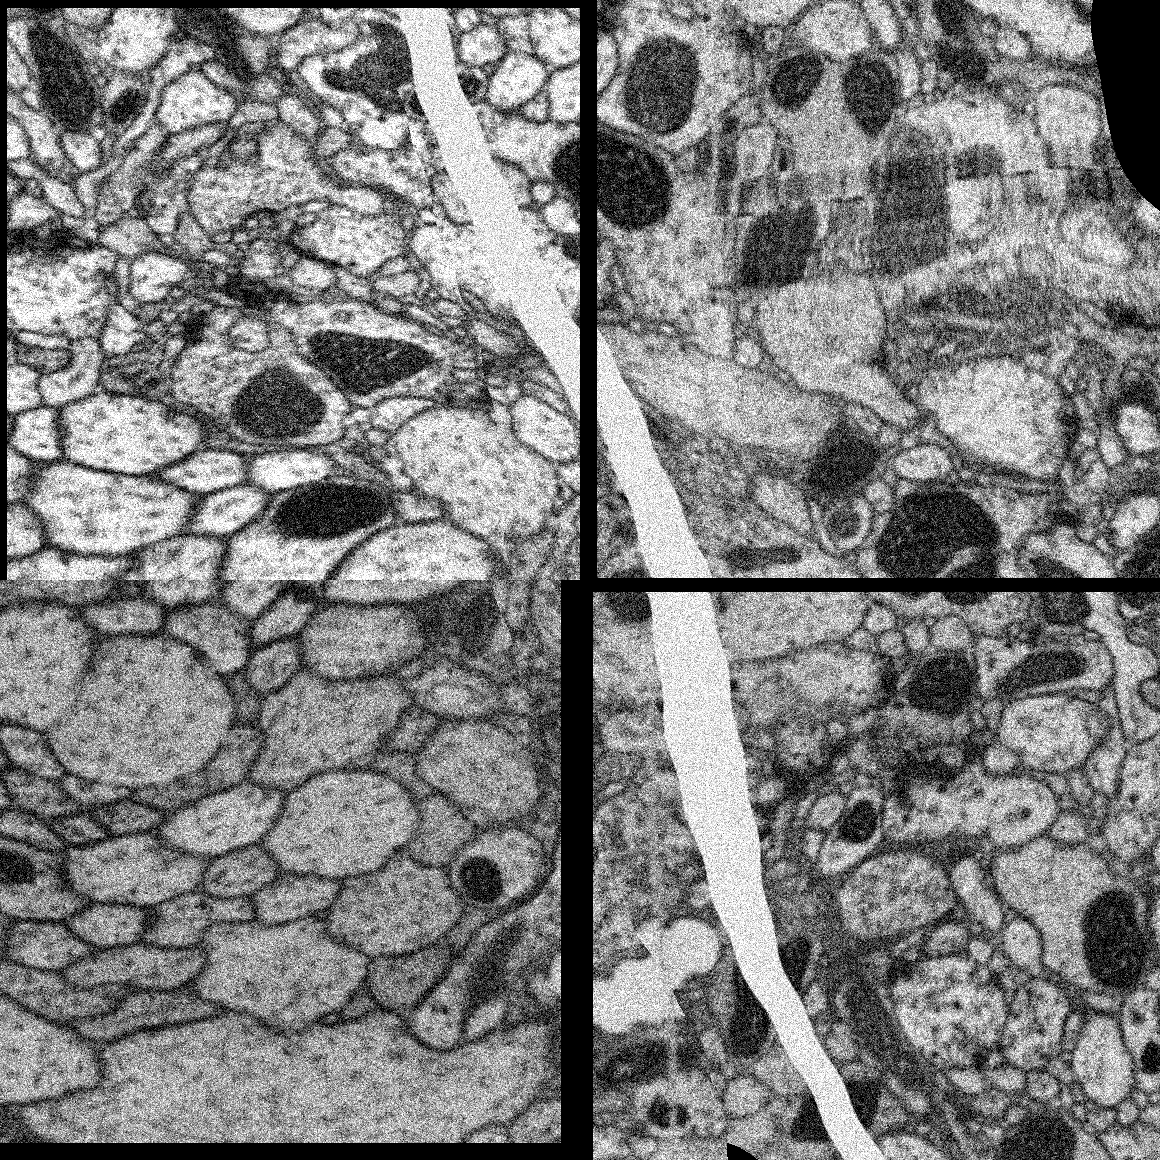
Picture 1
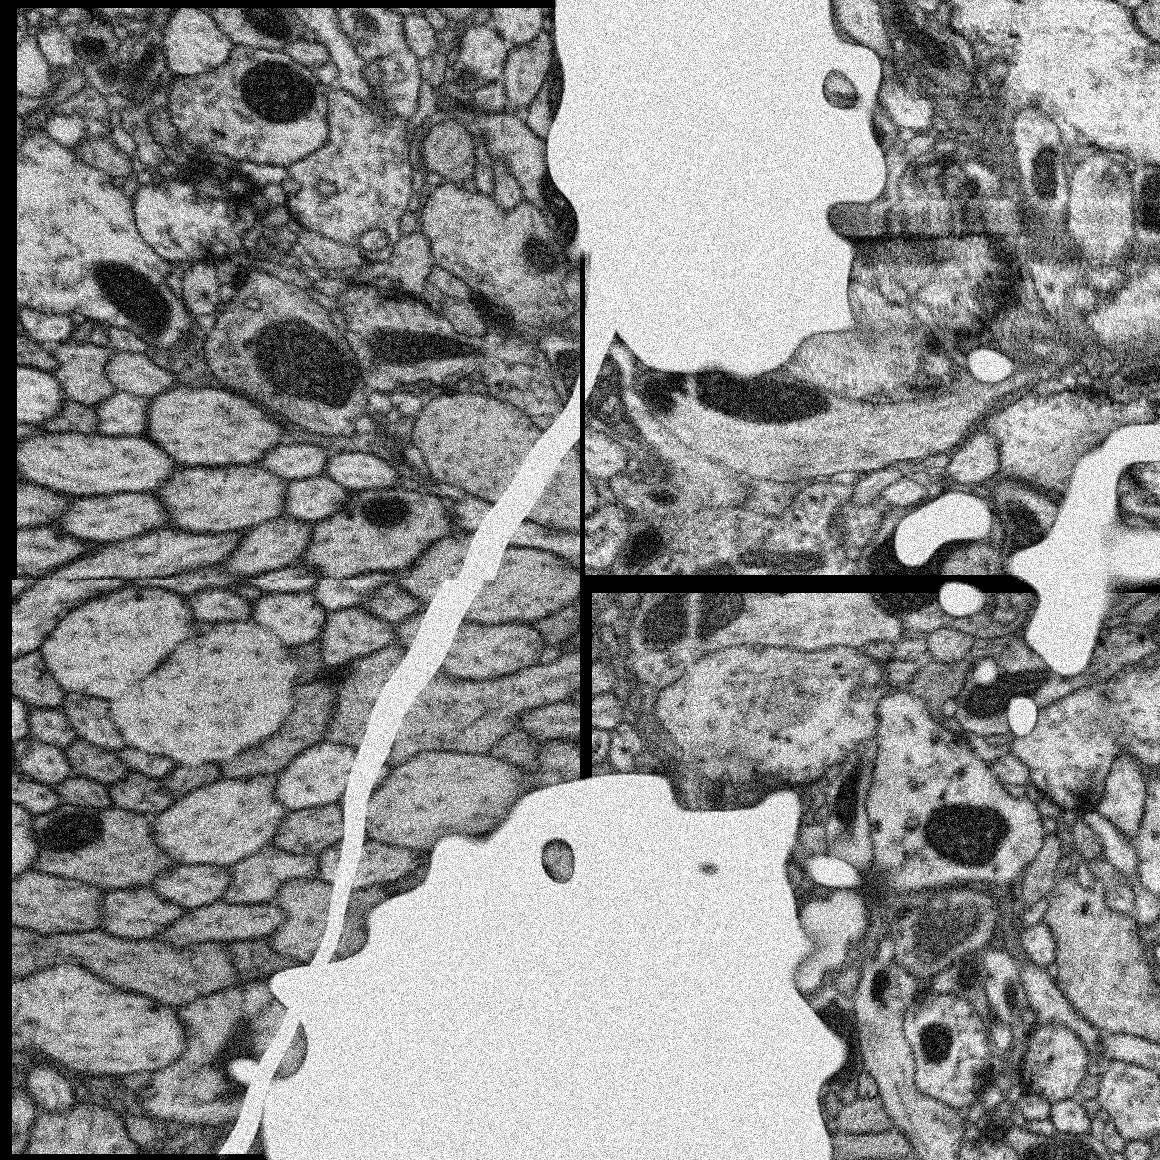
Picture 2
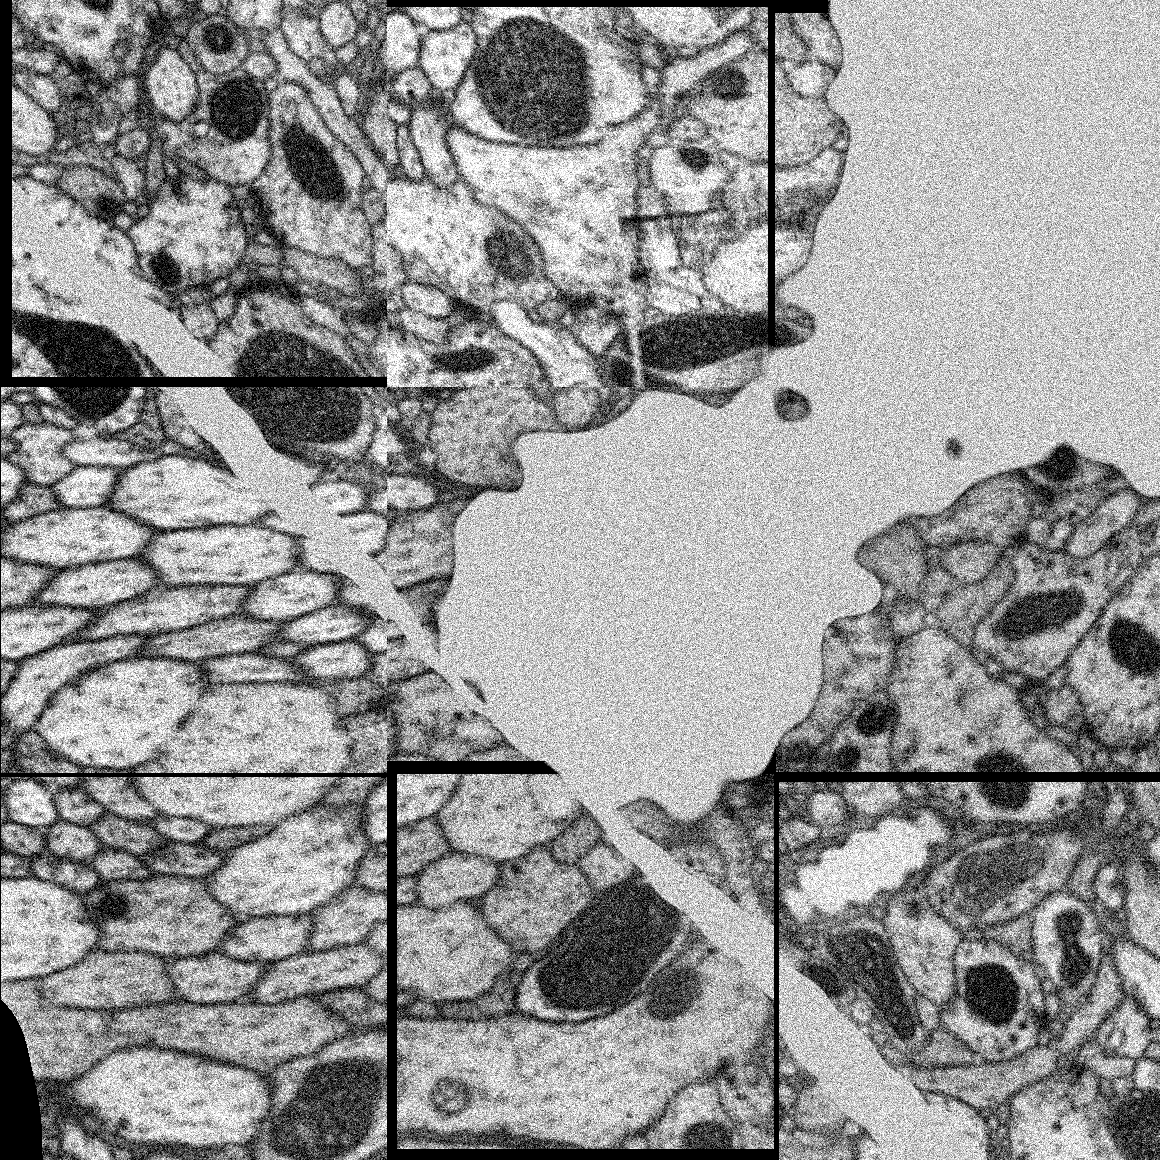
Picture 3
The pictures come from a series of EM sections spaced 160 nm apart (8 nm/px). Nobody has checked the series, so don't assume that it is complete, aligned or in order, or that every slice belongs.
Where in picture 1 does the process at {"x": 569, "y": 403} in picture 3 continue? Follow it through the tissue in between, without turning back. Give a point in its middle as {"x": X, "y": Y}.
{"x": 552, "y": 434}

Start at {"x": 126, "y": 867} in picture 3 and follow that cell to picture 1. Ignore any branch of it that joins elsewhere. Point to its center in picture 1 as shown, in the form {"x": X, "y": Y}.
{"x": 14, "y": 823}

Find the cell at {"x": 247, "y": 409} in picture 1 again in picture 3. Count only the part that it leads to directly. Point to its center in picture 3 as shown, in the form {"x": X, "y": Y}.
{"x": 273, "y": 364}

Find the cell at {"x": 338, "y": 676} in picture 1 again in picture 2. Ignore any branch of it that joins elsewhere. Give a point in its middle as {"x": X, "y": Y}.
{"x": 471, "y": 652}

